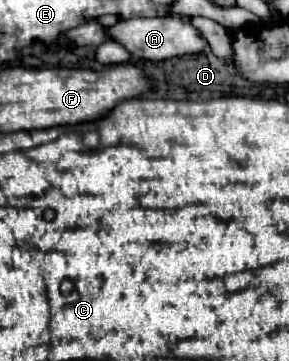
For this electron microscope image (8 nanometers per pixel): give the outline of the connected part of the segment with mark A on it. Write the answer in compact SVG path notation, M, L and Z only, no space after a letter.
M156 16L156 18L132 18L132 20L118 20L114 26L104 28L108 40L122 44L134 58L142 60L166 60L180 54L196 54L204 48L204 40L200 32L190 24L182 22L176 16Z

